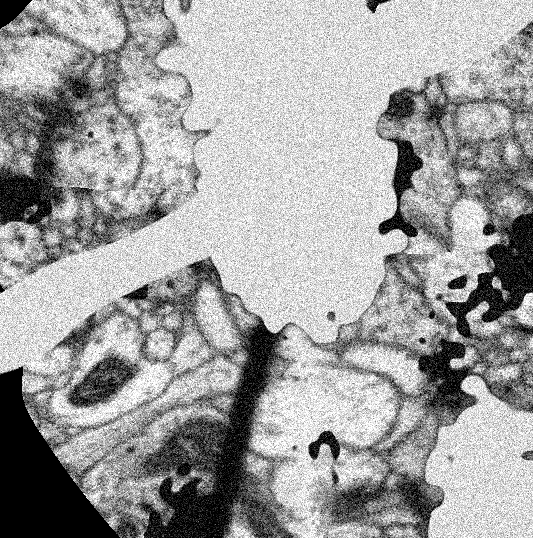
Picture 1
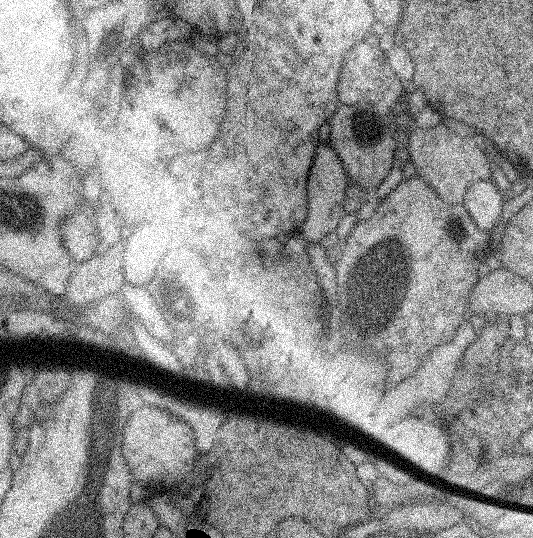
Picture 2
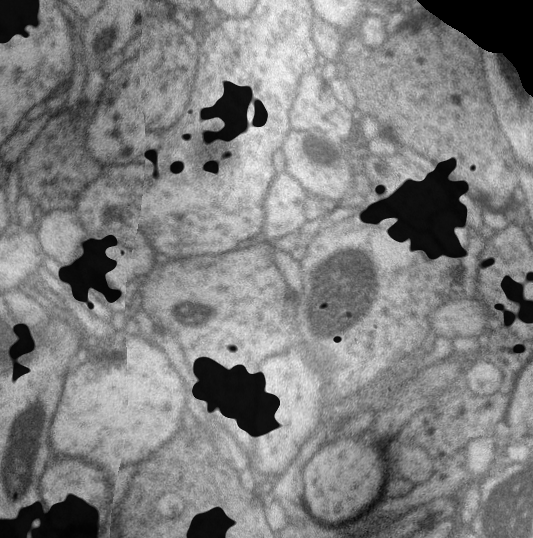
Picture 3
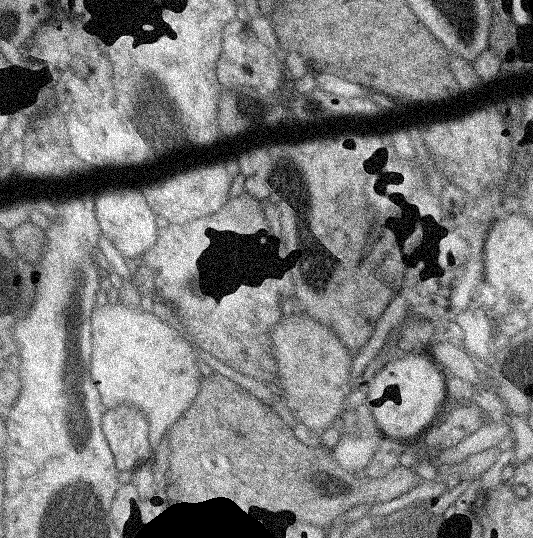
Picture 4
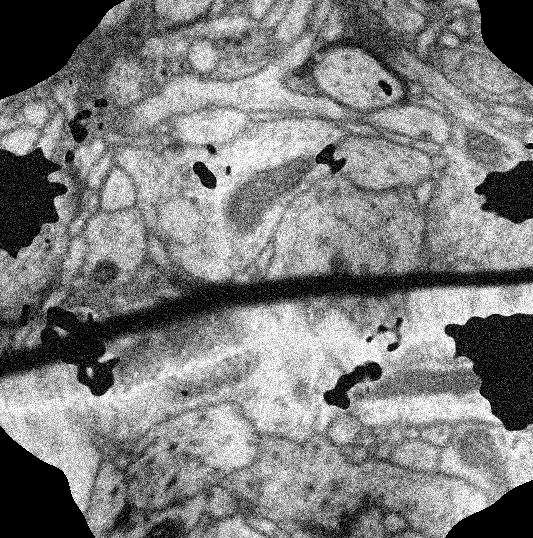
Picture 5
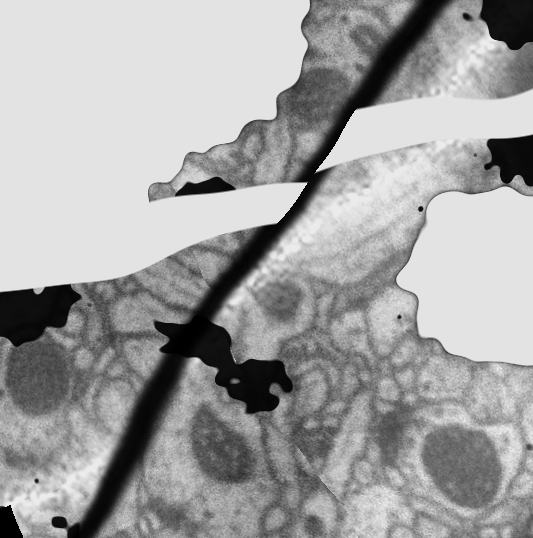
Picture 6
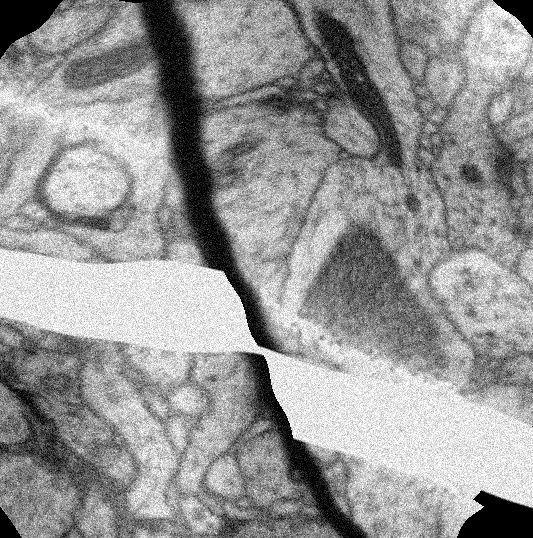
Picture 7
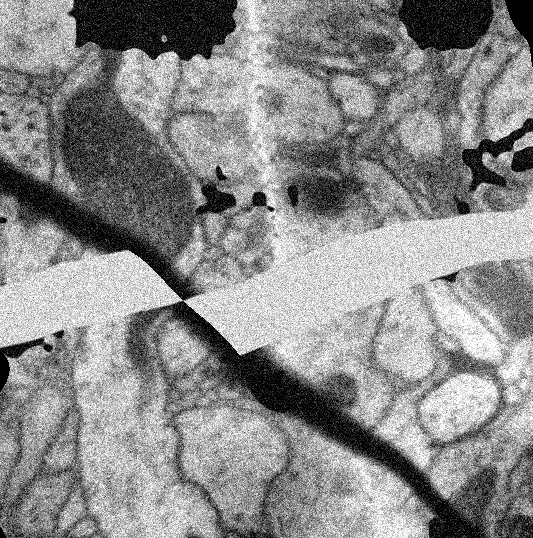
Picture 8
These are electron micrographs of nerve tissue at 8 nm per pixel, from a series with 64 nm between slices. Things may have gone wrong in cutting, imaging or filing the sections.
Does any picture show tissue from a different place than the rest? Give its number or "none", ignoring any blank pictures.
6

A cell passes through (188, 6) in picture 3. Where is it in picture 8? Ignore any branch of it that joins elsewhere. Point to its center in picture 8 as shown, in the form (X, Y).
(8, 80)

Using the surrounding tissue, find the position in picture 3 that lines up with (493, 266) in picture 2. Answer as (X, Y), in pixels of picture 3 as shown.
(465, 294)

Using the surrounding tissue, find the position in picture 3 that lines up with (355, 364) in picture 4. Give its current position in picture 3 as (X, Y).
(313, 424)

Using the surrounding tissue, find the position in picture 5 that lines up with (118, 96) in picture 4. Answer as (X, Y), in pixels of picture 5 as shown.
(196, 395)

